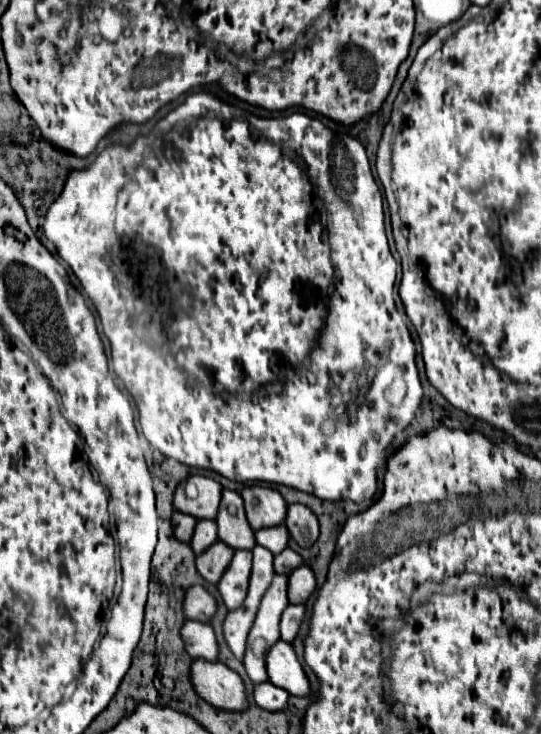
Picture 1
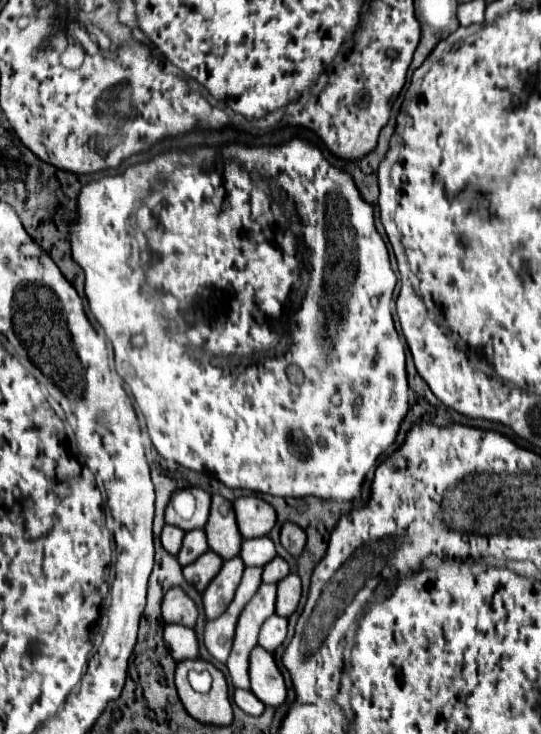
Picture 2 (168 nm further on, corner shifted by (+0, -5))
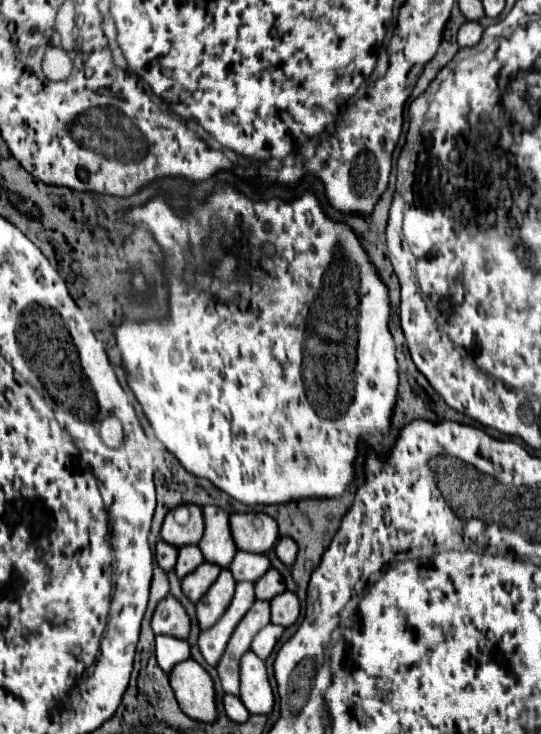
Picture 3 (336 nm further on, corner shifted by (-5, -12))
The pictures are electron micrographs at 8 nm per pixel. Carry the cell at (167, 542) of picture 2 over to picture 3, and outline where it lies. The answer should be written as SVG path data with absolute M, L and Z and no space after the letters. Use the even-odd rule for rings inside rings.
M159 542L159 544L155 546L155 560L157 560L157 564L159 564L165 572L173 570L173 566L175 566L175 562L177 562L177 548L171 546L171 544L167 544L167 542Z

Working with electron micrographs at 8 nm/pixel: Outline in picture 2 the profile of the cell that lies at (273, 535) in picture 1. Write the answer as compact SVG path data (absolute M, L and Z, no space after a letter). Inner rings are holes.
M268 535L256 537L256 539L246 539L242 543L240 557L246 567L264 567L268 561L276 557L276 547Z

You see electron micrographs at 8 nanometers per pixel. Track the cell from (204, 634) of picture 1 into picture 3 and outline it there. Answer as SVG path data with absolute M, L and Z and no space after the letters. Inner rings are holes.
M157 636L155 638L155 658L163 672L171 672L171 668L183 660L187 660L189 644L187 640L171 638L171 636Z

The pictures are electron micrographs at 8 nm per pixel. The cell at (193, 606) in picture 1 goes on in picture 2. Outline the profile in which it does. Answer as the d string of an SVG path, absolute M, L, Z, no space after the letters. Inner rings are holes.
M174 587L164 597L162 617L166 623L178 623L178 625L194 627L196 619L198 619L198 609L196 609L194 601L180 587Z

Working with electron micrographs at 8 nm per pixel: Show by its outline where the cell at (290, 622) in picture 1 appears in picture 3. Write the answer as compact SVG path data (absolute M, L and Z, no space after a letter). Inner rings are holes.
M267 624L267 626L253 638L251 650L253 650L261 660L265 660L265 658L271 654L273 646L277 644L277 640L281 638L281 634L283 634L283 628L281 628L281 626Z

